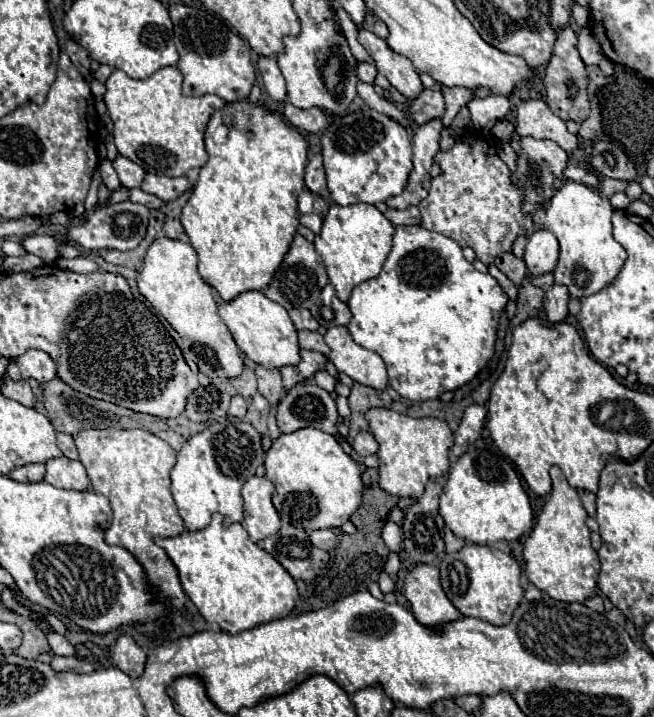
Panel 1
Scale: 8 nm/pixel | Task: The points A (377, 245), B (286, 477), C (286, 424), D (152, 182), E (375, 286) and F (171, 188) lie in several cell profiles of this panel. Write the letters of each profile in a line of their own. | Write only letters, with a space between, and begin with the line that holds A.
A
B
C
D F
E

